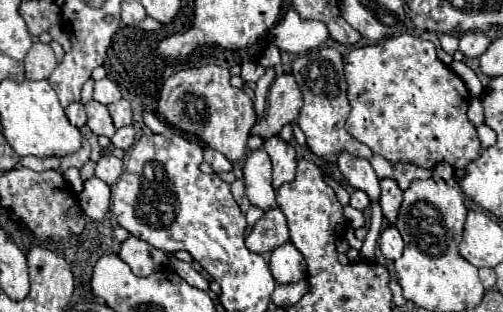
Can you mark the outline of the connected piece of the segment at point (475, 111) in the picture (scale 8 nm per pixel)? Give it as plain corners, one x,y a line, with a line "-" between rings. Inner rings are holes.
472,98
472,100
469,100
467,116
469,121
474,124
474,126
480,126
480,124
484,124
484,112
482,112
482,102
480,102
478,98

